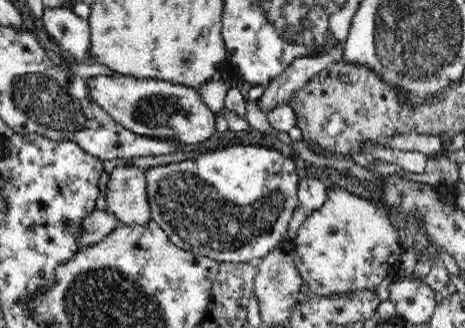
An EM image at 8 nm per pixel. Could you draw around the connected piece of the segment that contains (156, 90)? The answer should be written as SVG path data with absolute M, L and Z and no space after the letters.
M121 75L86 78L89 95L113 120L135 134L177 141L179 146L201 144L216 132L216 113L201 99L197 89L168 81L138 79Z

